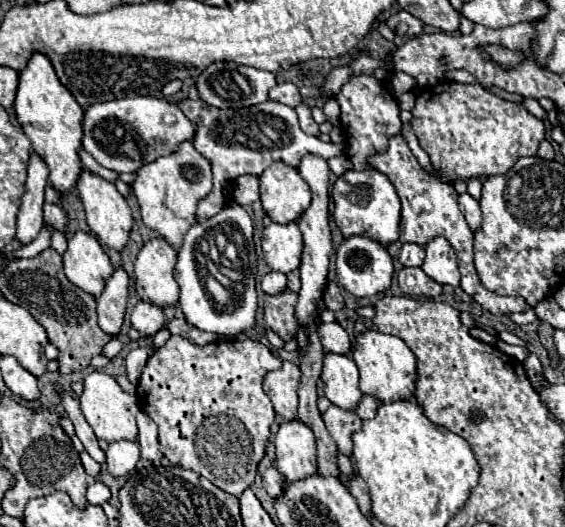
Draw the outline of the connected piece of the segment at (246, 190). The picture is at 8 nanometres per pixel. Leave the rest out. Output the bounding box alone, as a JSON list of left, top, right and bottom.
[233,177,259,205]

